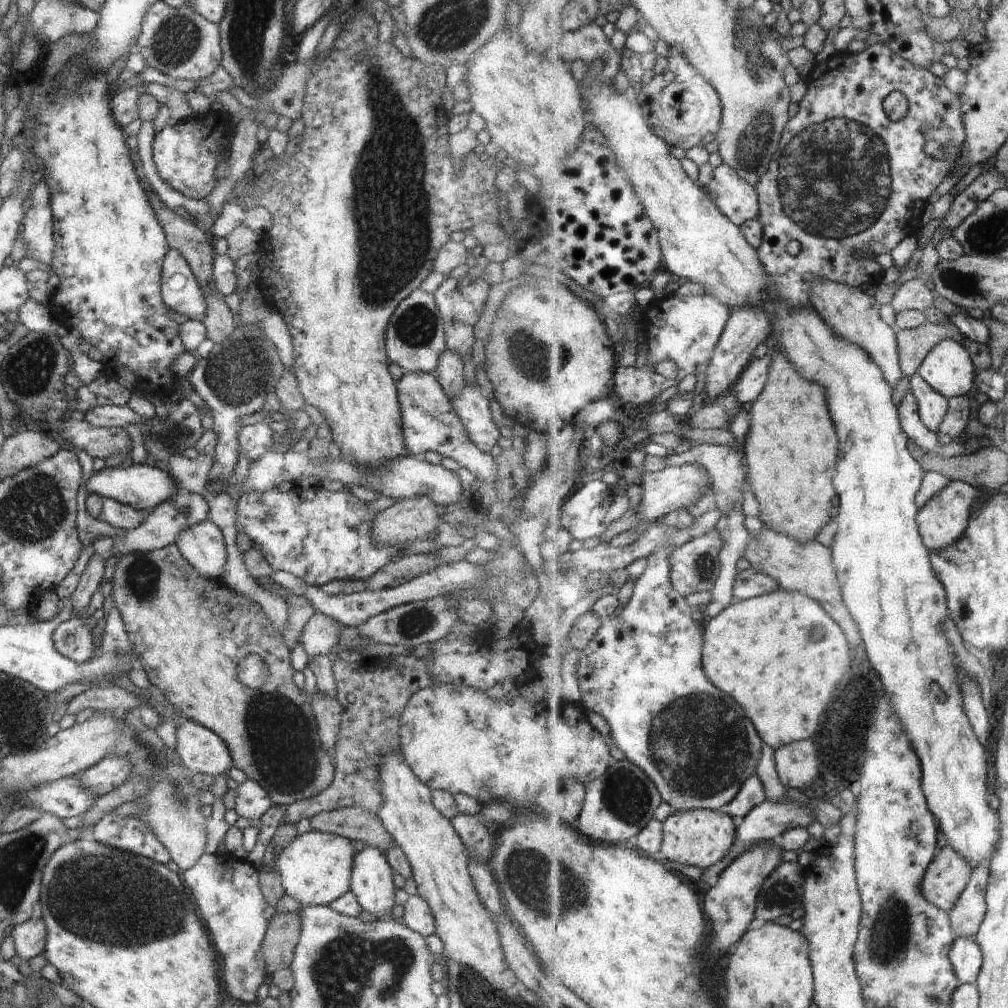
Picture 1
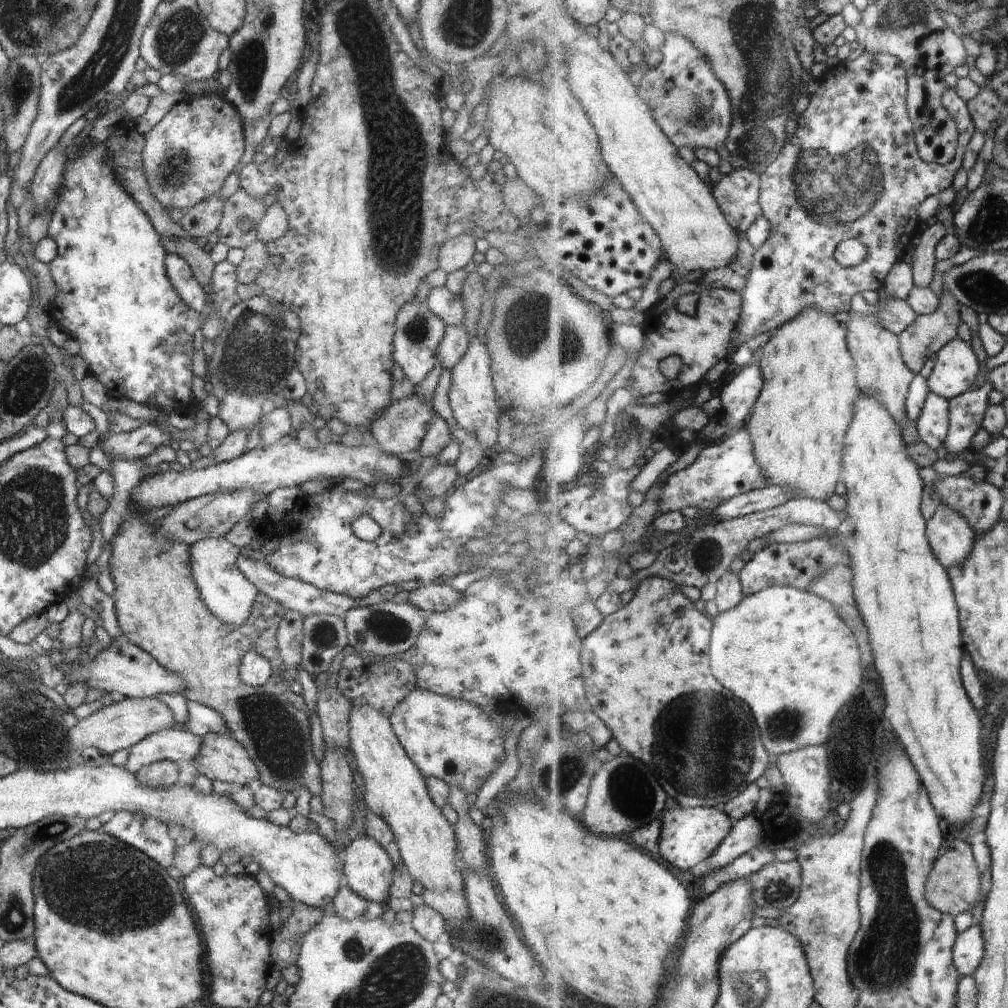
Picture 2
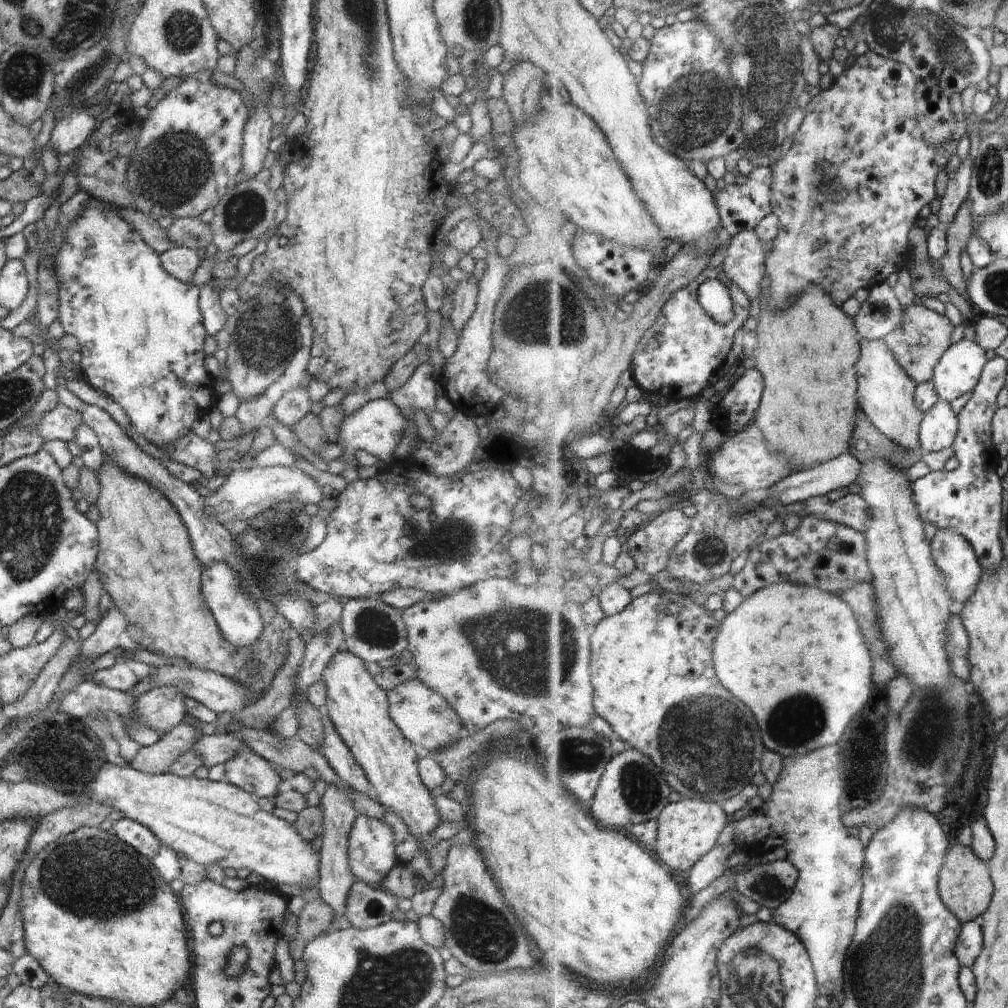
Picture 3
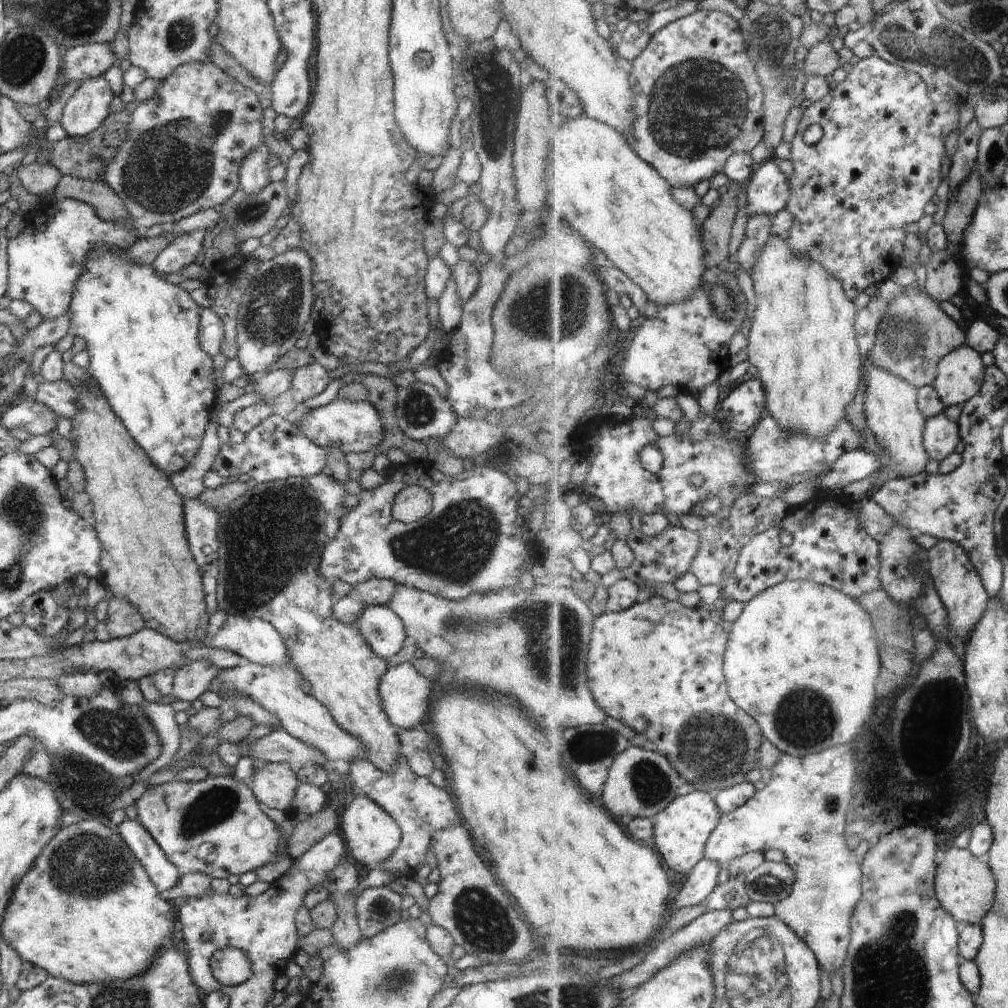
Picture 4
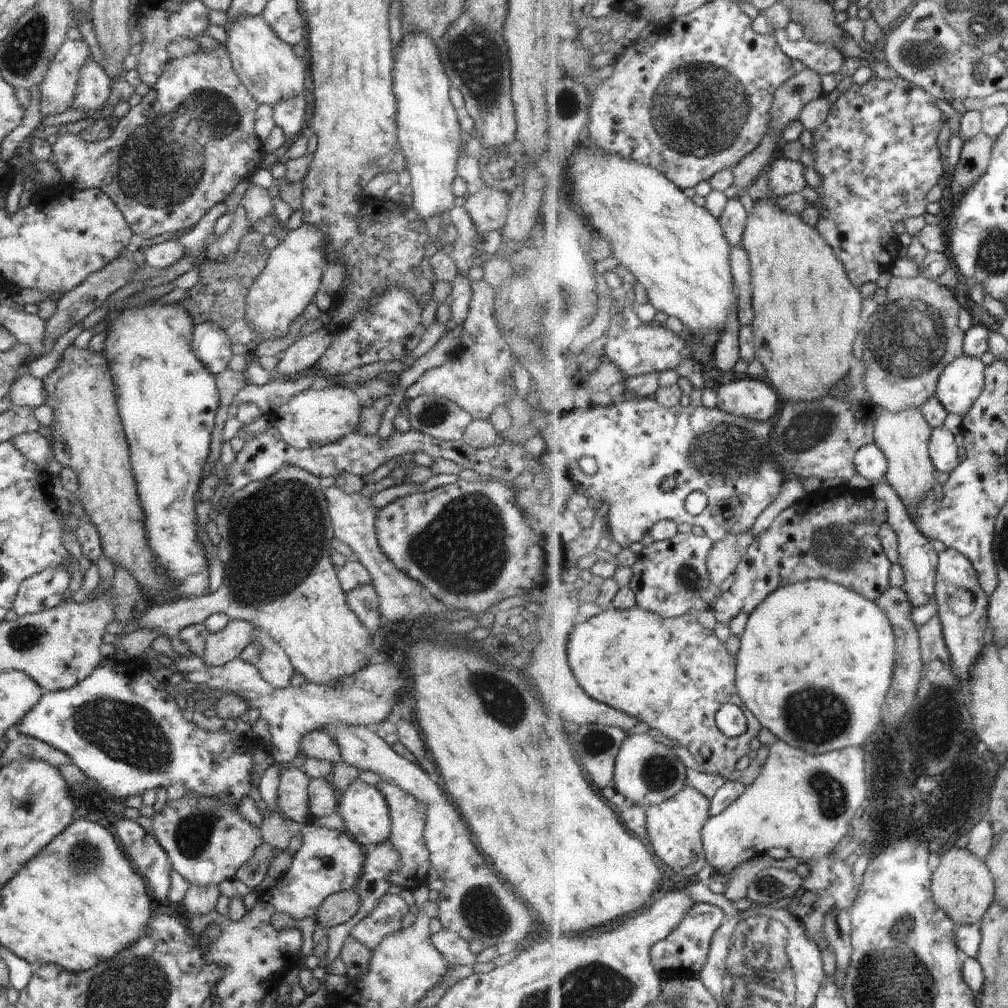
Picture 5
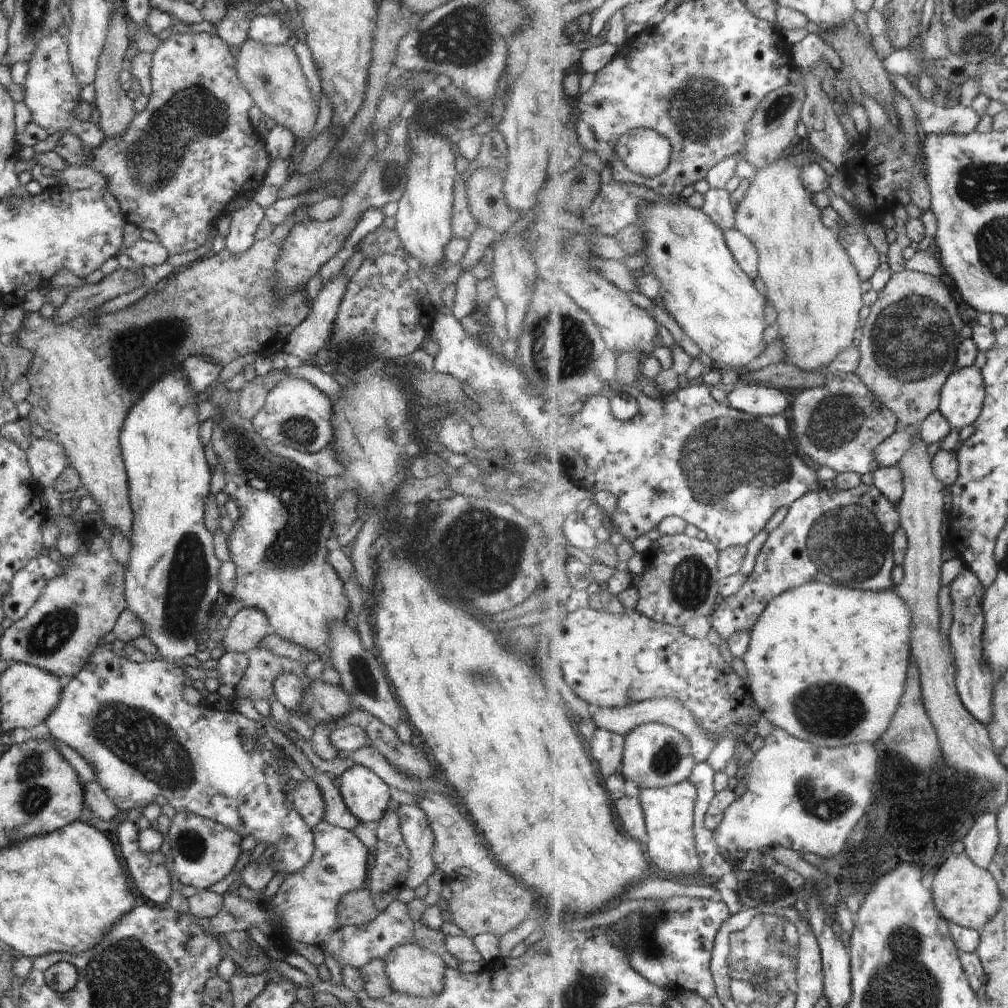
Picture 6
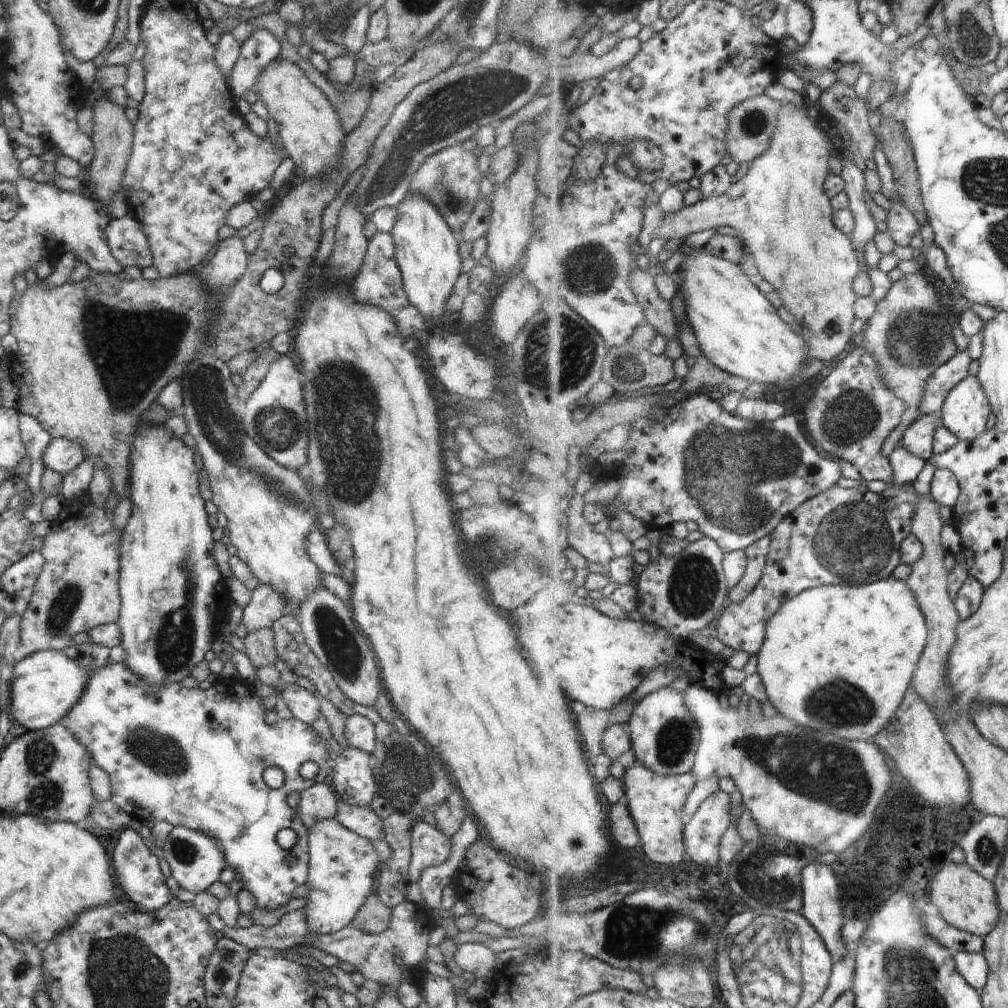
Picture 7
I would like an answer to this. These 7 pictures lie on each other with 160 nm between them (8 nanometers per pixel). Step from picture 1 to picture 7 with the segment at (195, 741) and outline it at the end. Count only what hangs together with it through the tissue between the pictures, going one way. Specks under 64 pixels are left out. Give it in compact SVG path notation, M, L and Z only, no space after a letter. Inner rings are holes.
M321 782L301 791L299 800L296 811L306 827L314 826L320 820L334 819L340 801L328 782Z

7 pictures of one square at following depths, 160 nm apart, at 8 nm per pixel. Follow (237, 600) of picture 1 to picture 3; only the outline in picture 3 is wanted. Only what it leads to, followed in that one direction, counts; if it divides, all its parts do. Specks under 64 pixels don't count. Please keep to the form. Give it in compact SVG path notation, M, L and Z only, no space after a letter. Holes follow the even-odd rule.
M104 456L104 462L96 474L100 493L96 506L100 518L96 523L99 534L99 552L95 569L103 586L103 592L108 593L126 620L128 620L128 636L135 646L148 648L149 652L160 654L160 656L176 656L184 658L189 668L199 670L212 670L218 672L234 682L240 682L250 692L260 694L262 690L268 690L278 672L278 668L284 666L290 648L288 642L293 635L292 626L282 614L268 602L263 600L258 603L261 620L264 622L264 632L260 640L256 640L248 648L234 648L218 630L218 626L210 613L204 594L202 594L202 568L194 553L188 530L181 520L180 514L174 508L174 504L152 484L148 484L142 478L130 476L128 472L120 470L112 456ZM250 660L258 660L262 668L258 670L258 678L254 678L248 672L246 664Z

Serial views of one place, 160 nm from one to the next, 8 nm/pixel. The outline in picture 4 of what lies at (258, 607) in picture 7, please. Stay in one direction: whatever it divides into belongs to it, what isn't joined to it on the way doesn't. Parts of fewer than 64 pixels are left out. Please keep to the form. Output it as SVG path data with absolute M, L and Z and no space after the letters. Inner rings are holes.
M194 660L176 670L173 677L172 698L177 701L193 703L204 698L208 686L220 670L204 660Z

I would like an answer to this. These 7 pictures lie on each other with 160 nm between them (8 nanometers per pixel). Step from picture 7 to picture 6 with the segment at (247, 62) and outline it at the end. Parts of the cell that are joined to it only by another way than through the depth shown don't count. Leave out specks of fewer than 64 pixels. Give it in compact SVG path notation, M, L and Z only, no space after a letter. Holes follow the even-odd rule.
M265 14L251 20L247 38L258 44L276 46L286 45L290 36L287 22L282 22L276 14Z

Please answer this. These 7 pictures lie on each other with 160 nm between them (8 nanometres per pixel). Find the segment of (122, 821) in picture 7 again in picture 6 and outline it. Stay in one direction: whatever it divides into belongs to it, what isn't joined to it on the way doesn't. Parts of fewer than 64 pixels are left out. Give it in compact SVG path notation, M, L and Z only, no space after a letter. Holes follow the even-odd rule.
M98 781L82 782L84 806L80 820L110 820L121 810L106 796L105 790Z

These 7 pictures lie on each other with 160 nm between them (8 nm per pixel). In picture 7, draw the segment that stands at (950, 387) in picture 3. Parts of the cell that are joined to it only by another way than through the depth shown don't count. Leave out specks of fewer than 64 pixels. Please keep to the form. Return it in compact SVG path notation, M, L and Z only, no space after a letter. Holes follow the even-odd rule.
M978 375L966 378L948 394L941 416L946 427L958 435L960 441L973 443L988 432L988 418L995 414L991 400L980 384Z

